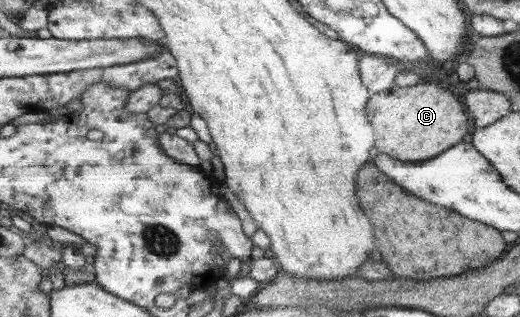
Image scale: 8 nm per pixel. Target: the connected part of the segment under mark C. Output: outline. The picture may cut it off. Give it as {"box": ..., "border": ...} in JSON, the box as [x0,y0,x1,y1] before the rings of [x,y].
{"box":[366,80,472,162],"border":[[[435,80],[417,86],[400,87],[394,83],[391,89],[373,93],[366,106],[371,114],[375,134],[379,136],[377,150],[403,158],[403,162],[428,161],[443,154],[451,146],[463,142],[465,134],[472,132],[469,126],[467,107],[463,106],[462,95],[444,90]]]}

